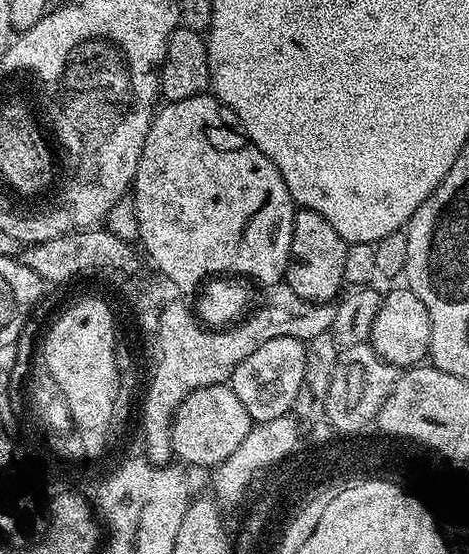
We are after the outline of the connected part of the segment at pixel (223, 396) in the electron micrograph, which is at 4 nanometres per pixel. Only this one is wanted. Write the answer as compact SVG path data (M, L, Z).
M232 384L199 387L191 391L191 395L187 395L187 399L183 399L179 407L173 410L171 423L173 457L186 466L222 465L225 458L239 448L239 443L247 439L254 424L251 415L247 415L247 407L243 407L239 395L235 395Z

